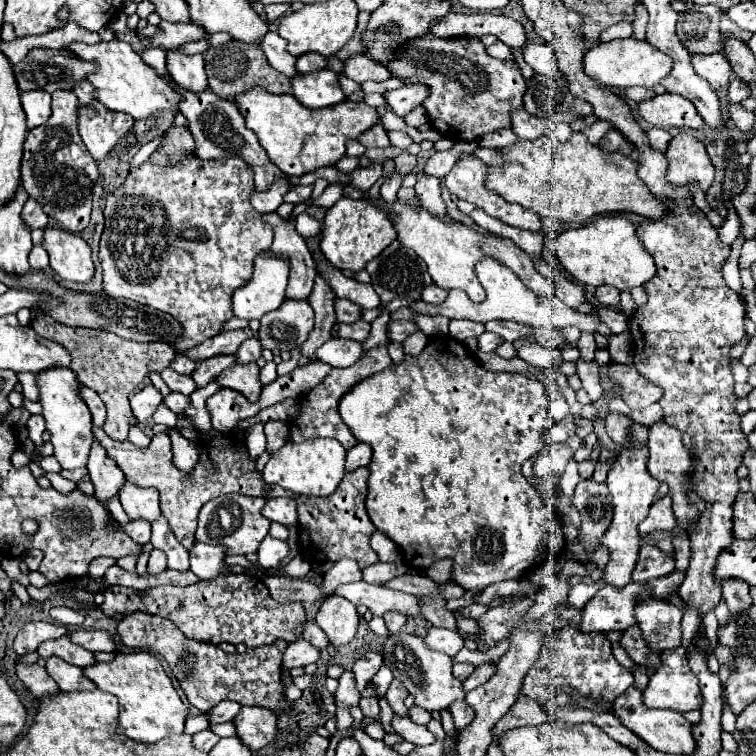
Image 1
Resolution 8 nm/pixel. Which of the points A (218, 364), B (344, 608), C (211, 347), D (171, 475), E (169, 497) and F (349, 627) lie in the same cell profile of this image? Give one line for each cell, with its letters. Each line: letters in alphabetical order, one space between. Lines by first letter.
A
B F
C
D E

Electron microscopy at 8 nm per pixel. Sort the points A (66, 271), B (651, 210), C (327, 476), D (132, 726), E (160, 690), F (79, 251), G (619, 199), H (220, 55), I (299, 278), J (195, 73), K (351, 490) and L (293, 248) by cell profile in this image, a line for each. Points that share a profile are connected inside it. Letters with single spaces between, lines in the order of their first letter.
A F
B G
C
D E
H
I L
J
K

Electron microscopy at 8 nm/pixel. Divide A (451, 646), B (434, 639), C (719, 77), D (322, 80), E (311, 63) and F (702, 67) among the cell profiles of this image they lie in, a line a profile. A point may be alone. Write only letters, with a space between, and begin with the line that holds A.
A B
C F
D
E

